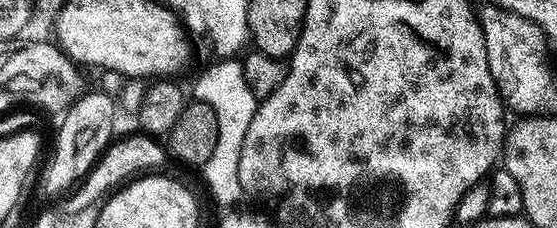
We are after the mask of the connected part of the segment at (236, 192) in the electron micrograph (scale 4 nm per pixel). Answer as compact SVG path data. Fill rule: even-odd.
M234 57L217 60L216 64L210 66L197 79L192 95L195 100L208 103L216 113L216 146L211 158L201 166L203 184L205 181L218 204L226 205L222 207L235 206L232 204L239 198L242 199L244 195L239 177L240 150L243 147L248 126L252 123L252 117L258 109L258 99L244 77L242 61Z

